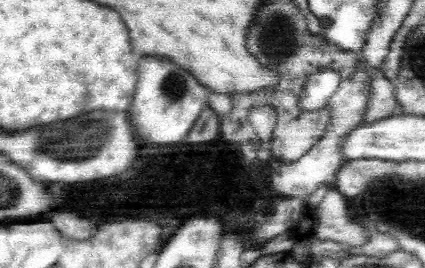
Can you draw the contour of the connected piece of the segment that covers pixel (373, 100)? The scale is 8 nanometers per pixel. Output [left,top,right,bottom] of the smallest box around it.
[364,67,401,123]

